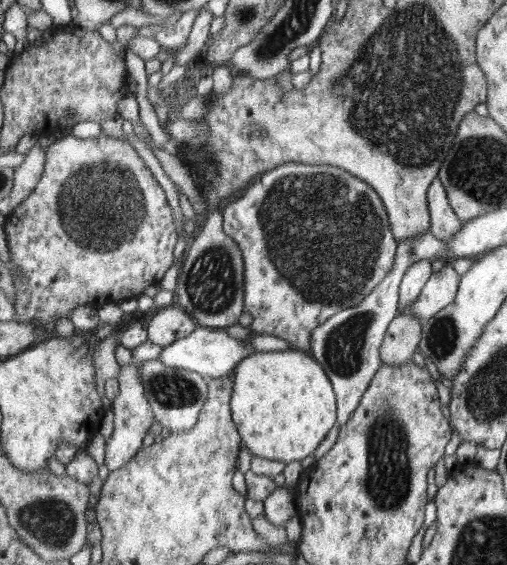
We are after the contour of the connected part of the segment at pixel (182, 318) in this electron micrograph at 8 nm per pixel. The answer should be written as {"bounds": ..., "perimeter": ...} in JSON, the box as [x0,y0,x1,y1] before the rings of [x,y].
{"bounds":[147,306,194,347],"perimeter":[[[179,306],[160,308],[147,322],[147,340],[157,346],[166,347],[172,342],[189,337],[194,331],[192,316]]]}

